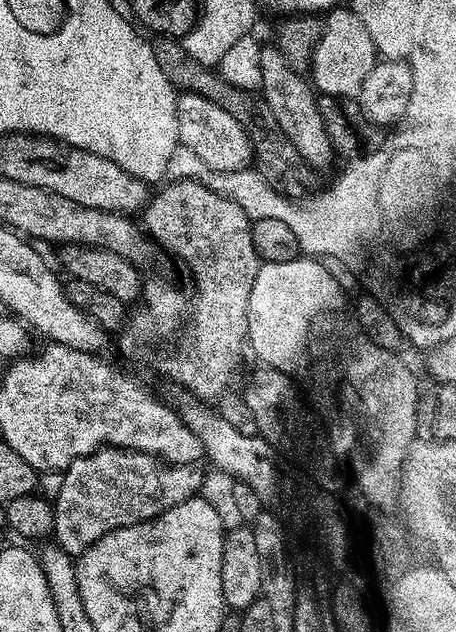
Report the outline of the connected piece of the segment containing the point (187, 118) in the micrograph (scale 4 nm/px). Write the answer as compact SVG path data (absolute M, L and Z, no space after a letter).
M184 93L176 100L179 142L194 149L197 157L212 171L238 171L253 158L252 142L248 134L218 105L195 93Z

